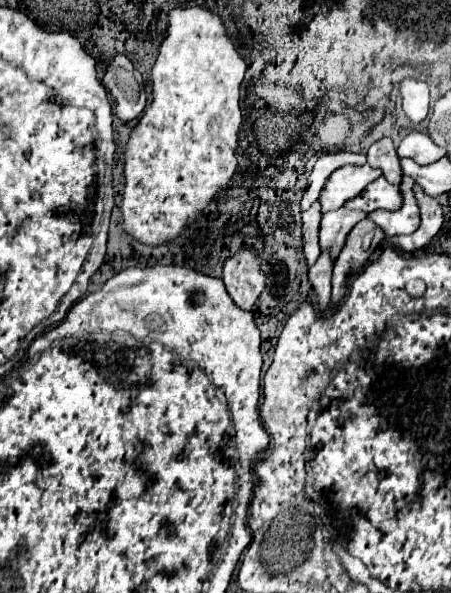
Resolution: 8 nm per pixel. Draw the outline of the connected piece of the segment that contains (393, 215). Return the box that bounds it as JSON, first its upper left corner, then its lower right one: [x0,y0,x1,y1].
[368,176,420,236]

